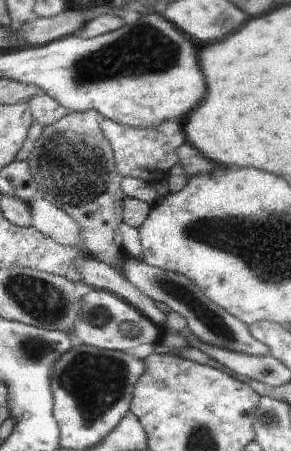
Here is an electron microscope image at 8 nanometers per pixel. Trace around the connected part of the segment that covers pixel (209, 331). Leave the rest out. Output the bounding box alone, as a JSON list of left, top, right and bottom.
[119,252,270,356]

